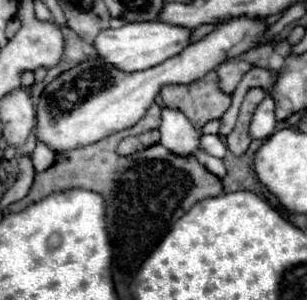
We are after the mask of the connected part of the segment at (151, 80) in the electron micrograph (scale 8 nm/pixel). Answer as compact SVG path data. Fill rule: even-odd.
M235 18L221 24L203 40L189 44L177 56L143 72L127 74L111 64L87 60L57 76L43 90L37 104L37 138L45 142L51 150L63 152L77 146L93 144L123 128L131 128L147 112L147 108L153 104L155 96L165 84L191 84L191 80L205 76L221 62L235 58L251 46L259 44L259 36L263 32L263 20Z

